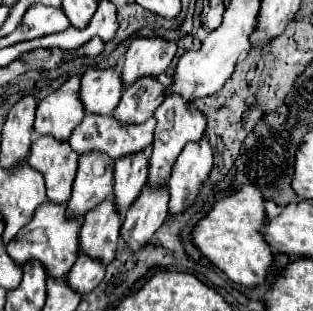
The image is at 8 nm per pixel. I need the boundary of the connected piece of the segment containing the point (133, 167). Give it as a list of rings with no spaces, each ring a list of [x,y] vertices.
[[[143,152],[125,156],[123,160],[115,162],[115,182],[113,182],[113,194],[115,194],[115,206],[119,214],[125,214],[131,204],[139,198],[143,186],[147,186],[147,158]]]

